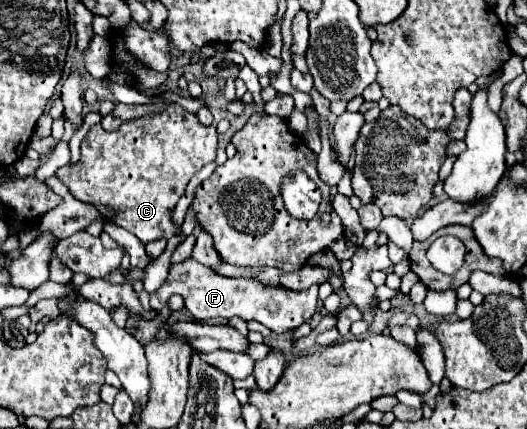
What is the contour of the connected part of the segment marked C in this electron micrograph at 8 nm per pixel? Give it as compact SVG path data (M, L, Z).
M170 106L158 116L142 116L136 120L124 122L118 130L106 132L100 124L92 126L82 142L82 156L76 164L68 164L56 170L56 176L66 184L70 194L82 202L94 204L100 214L114 222L116 226L126 228L144 244L158 238L172 238L178 232L178 224L172 222L172 212L180 196L188 186L188 180L208 162L216 160L218 150L218 132L216 126L204 126L196 116L182 106Z

